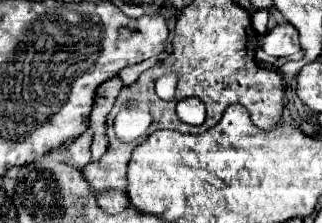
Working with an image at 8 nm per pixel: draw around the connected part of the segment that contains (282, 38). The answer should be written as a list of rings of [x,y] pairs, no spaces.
[[[278,24],[262,36],[262,52],[270,58],[288,58],[300,52],[300,36],[292,24]]]

